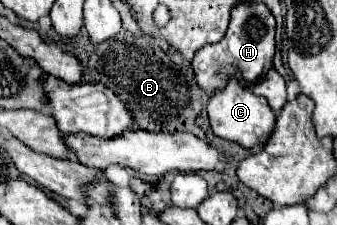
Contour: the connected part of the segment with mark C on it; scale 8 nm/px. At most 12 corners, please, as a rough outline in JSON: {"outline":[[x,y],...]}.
{"outline":[[237,79],[207,101],[217,137],[247,149],[267,141],[275,115]]}

